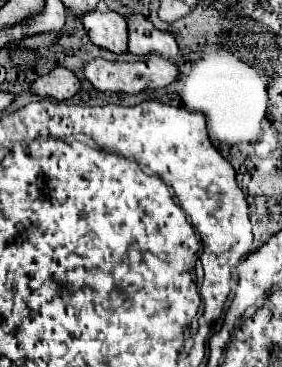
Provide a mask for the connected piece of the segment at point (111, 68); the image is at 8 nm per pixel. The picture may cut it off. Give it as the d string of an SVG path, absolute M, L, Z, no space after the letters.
M95 57L81 65L81 73L97 91L123 91L123 93L139 93L143 89L161 89L177 79L177 67L163 57L149 57L147 61L107 61L103 57Z

